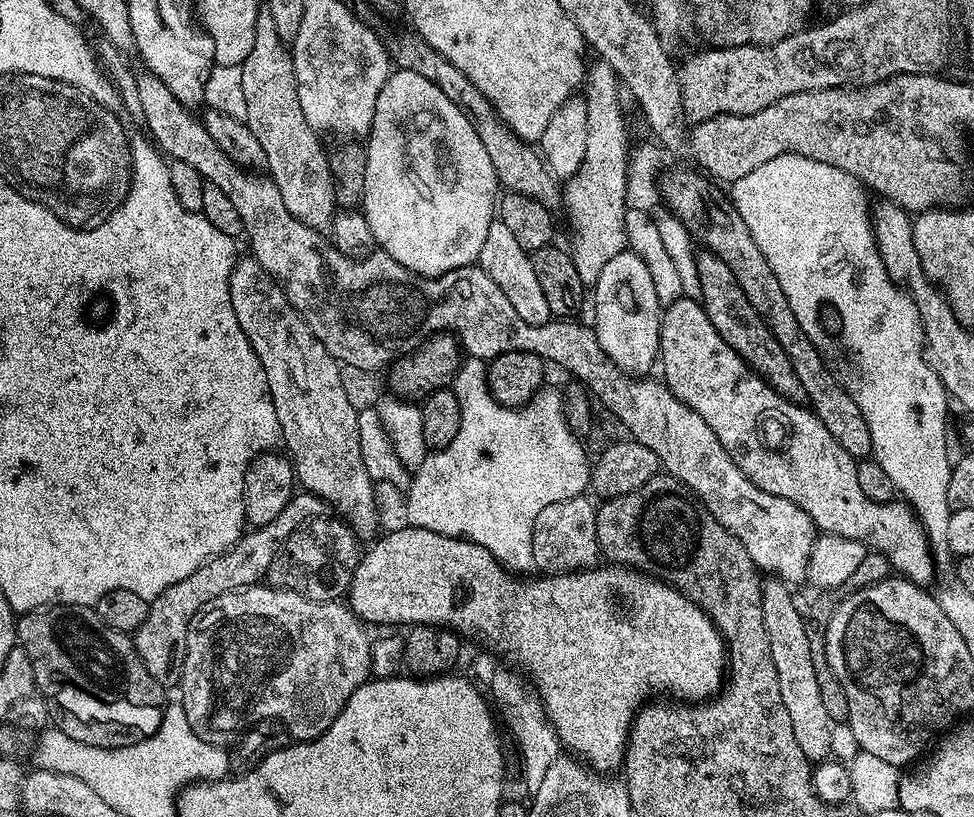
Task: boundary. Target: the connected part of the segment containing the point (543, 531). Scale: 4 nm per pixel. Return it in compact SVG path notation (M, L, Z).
M587 495L566 498L546 506L538 518L534 518L532 531L532 562L544 574L575 574L585 566L597 563L596 509Z

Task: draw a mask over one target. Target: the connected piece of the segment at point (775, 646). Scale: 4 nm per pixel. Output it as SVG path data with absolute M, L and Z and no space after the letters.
M765 579L762 584L762 622L770 642L770 658L774 658L774 670L778 670L782 706L786 706L786 714L790 714L790 726L794 726L794 739L798 741L808 761L824 762L832 756L830 734L834 721L830 714L826 714L826 705L822 703L822 694L818 690L818 674L814 674L814 658L810 654L810 628L806 620L804 625L792 592L793 589L783 580Z

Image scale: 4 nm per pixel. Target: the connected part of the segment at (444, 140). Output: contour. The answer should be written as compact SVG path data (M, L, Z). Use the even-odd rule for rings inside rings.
M396 70L388 77L378 94L378 102L374 106L374 122L366 137L366 178L364 179L364 199L362 211L366 222L370 222L370 234L374 234L376 248L390 254L394 262L402 262L406 270L419 276L441 276L455 268L466 268L475 265L480 258L482 242L486 242L486 230L490 230L492 221L498 212L498 181L494 174L494 165L490 163L490 154L486 154L486 146L478 134L474 134L474 126L470 126L470 118L434 86L422 78L422 74L414 74L410 70Z

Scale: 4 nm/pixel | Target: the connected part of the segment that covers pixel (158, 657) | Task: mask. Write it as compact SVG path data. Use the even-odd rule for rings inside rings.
M297 491L290 502L286 502L286 510L278 514L278 518L266 522L266 526L245 531L240 541L228 552L208 560L190 574L190 578L182 578L182 582L174 582L156 599L151 601L146 614L146 622L138 626L134 634L136 653L146 666L149 676L153 676L160 684L176 686L180 683L180 669L184 667L184 643L188 641L188 628L198 613L209 607L224 592L235 592L250 584L259 584L267 577L270 562L274 562L274 554L309 520L319 520L325 515L326 505L321 496L312 492Z

